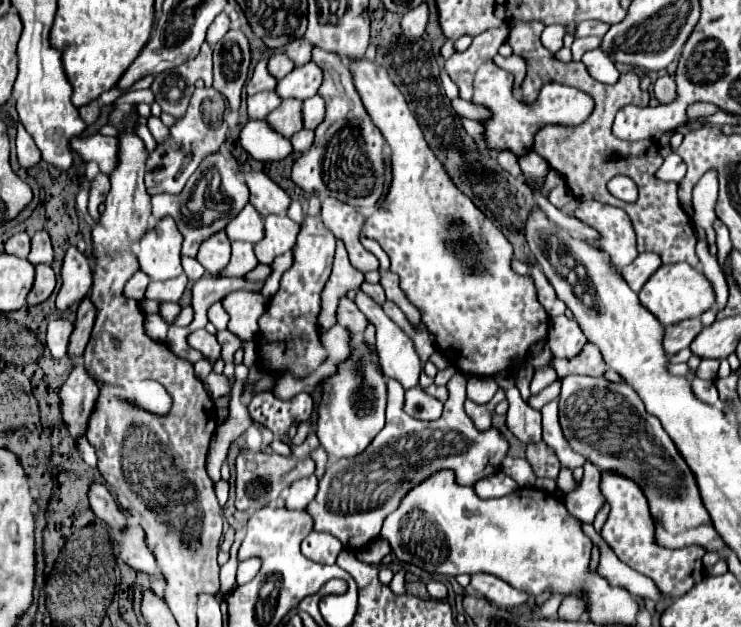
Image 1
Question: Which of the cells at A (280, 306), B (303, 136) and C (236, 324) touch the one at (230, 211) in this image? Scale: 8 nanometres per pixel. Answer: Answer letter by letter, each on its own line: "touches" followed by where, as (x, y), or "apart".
A: apart
B: apart
C: apart

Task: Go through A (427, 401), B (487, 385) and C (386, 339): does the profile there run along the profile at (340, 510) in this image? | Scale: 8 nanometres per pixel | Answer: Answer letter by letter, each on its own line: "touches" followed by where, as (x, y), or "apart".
A: touches (418, 418)
B: touches (466, 389)
C: touches (398, 381)

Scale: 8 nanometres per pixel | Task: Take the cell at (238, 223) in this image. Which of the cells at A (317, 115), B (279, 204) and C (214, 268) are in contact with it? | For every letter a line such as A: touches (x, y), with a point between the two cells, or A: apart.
A: apart
B: touches (255, 209)
C: touches (227, 236)

